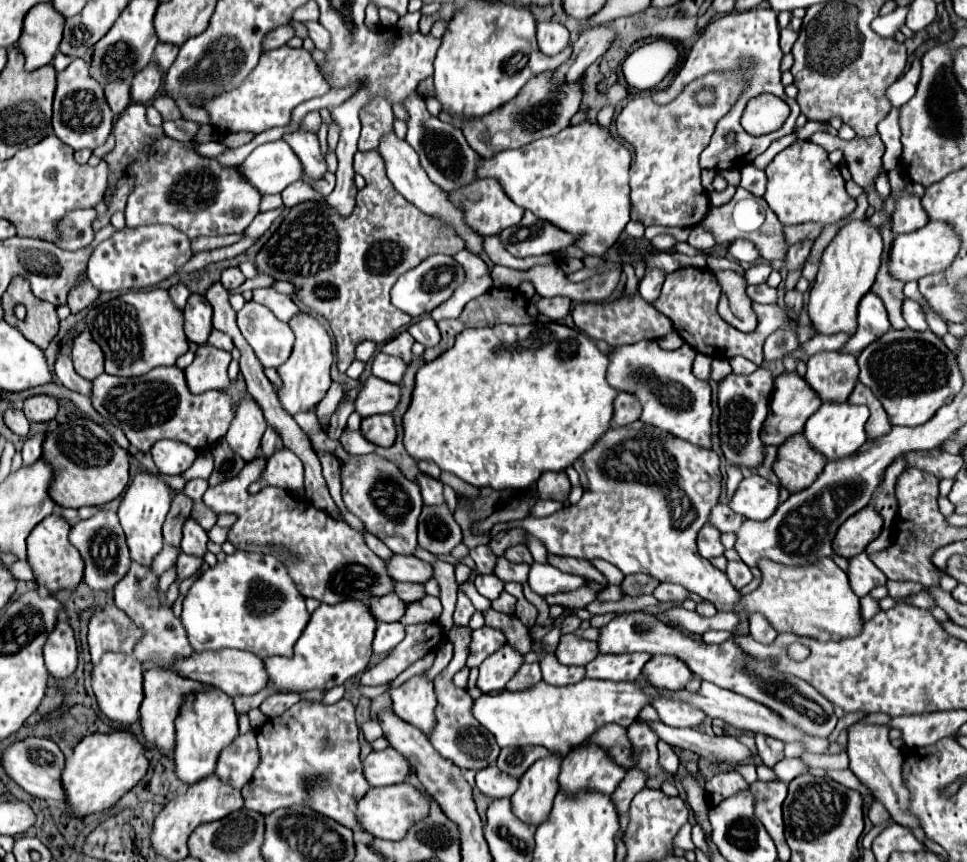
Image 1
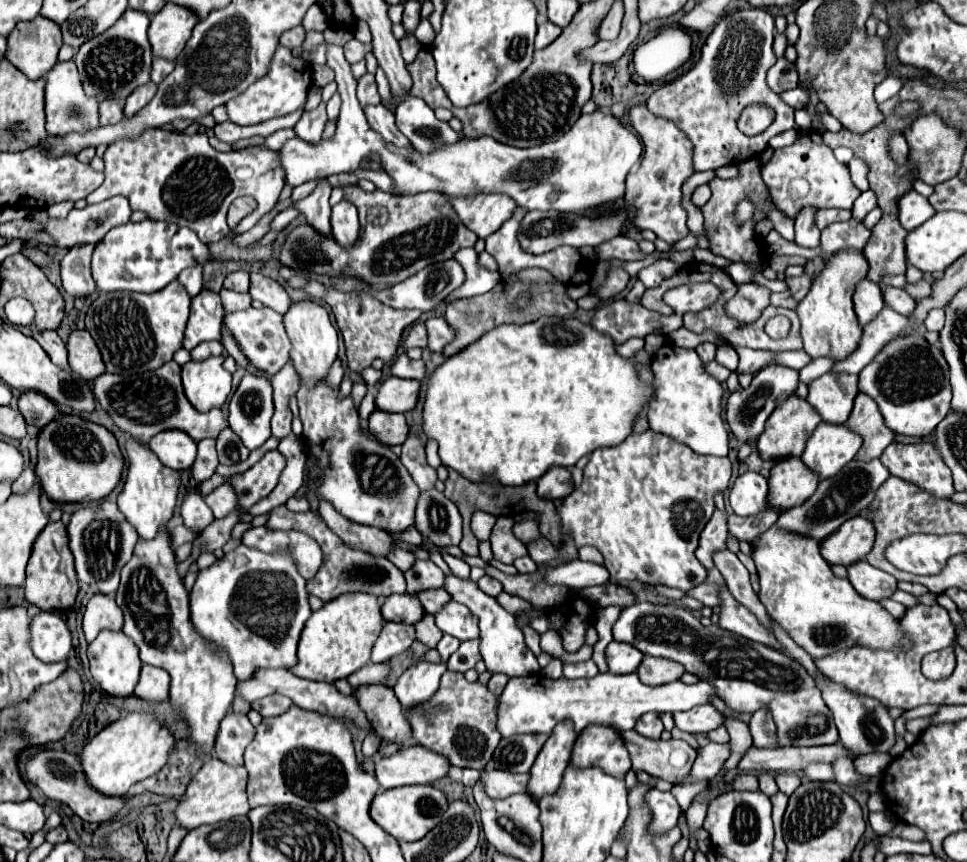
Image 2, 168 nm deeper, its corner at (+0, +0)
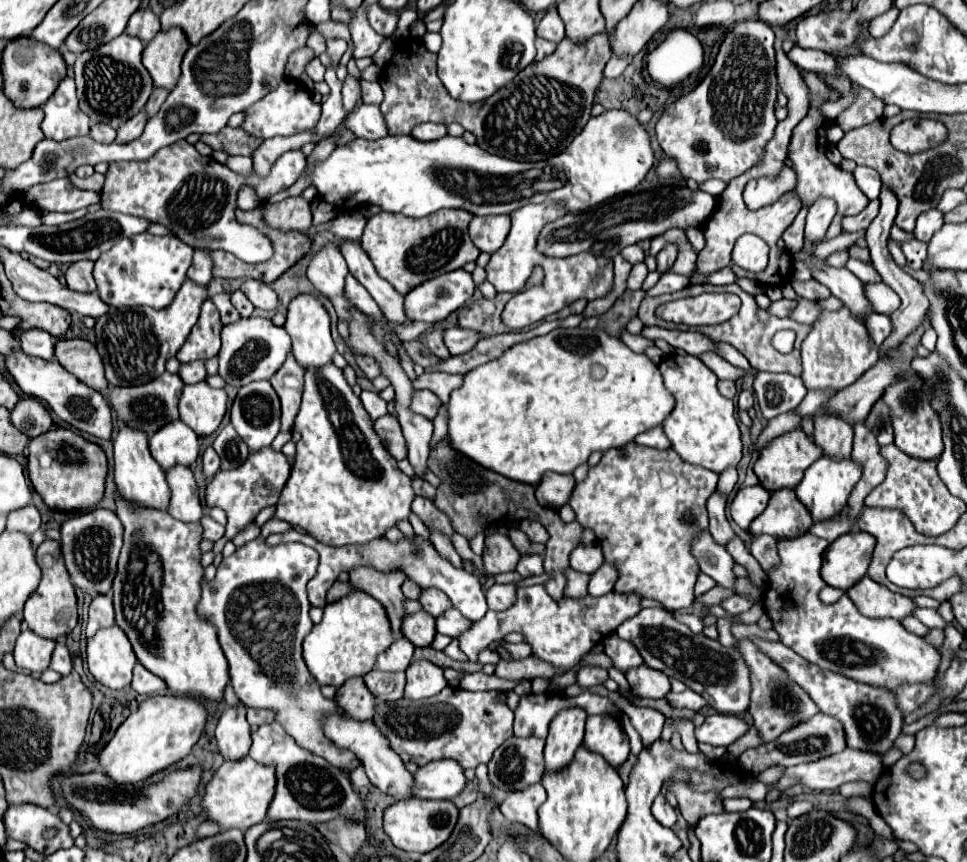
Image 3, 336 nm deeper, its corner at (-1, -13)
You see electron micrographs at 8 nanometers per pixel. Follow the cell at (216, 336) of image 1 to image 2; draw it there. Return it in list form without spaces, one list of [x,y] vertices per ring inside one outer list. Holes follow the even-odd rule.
[[[204,341],[190,355],[194,361],[202,361],[210,355],[222,355],[222,351],[224,351],[224,345],[220,341]]]

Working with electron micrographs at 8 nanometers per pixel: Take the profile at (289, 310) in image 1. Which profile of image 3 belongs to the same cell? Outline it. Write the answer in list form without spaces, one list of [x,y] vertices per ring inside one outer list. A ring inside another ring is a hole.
[[[245,280],[241,284],[241,292],[253,302],[255,308],[261,310],[275,310],[277,308],[277,294],[271,286],[261,280]]]

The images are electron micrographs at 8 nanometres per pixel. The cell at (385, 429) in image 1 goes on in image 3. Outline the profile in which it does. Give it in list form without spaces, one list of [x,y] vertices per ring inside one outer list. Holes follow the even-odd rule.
[[[385,414],[381,418],[375,420],[375,432],[377,436],[383,440],[383,444],[387,446],[387,450],[395,456],[395,460],[403,460],[407,458],[407,446],[405,446],[405,438],[401,434],[401,426],[397,422],[395,416]]]

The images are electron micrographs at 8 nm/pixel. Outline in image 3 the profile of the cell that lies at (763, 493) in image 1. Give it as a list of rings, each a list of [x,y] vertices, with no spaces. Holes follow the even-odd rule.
[[[751,486],[751,488],[741,488],[733,502],[731,502],[731,516],[735,520],[737,526],[741,526],[743,530],[749,528],[749,524],[765,510],[769,502],[769,492],[761,486]]]

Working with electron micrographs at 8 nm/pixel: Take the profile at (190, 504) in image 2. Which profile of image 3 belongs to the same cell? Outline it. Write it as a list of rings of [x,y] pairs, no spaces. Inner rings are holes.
[[[177,464],[177,468],[165,470],[165,474],[171,490],[167,512],[177,520],[191,520],[191,522],[201,520],[203,508],[199,502],[199,492],[191,468]]]

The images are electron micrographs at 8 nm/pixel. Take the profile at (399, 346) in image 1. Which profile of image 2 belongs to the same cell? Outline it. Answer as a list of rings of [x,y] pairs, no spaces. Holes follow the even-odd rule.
[[[414,323],[412,327],[410,327],[410,331],[408,331],[408,335],[406,335],[406,339],[402,341],[402,345],[404,345],[404,349],[408,351],[408,349],[412,349],[412,347],[426,347],[426,329],[424,329],[424,323]]]

